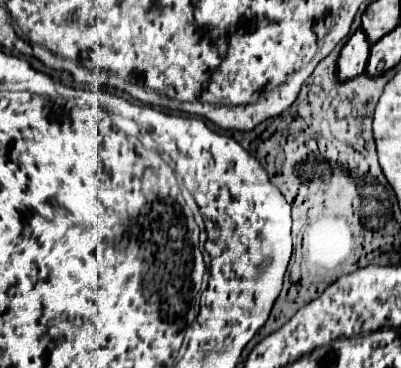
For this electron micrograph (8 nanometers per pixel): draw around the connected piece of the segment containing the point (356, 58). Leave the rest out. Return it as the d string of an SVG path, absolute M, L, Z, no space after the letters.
M357 29L349 41L345 43L341 55L339 55L339 79L351 79L355 75L361 75L361 71L365 71L367 67L367 59L369 59L369 51L371 45L367 43L365 31Z

